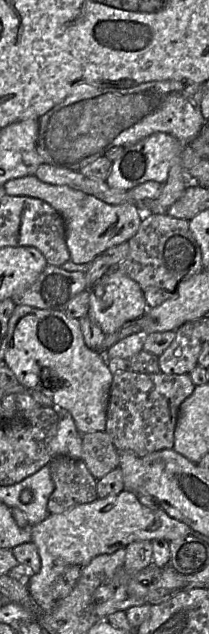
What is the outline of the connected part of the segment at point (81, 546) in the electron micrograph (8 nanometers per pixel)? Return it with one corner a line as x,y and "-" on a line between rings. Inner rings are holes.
123,490
119,494
74,506
61,514
49,515
31,527
31,542
38,549
40,571
29,576
25,583
37,609
48,614
57,600
54,584
57,578
71,566
84,567
93,558
111,554
135,541
174,541
191,535
191,528
172,517
163,509
149,509
142,505
135,493

